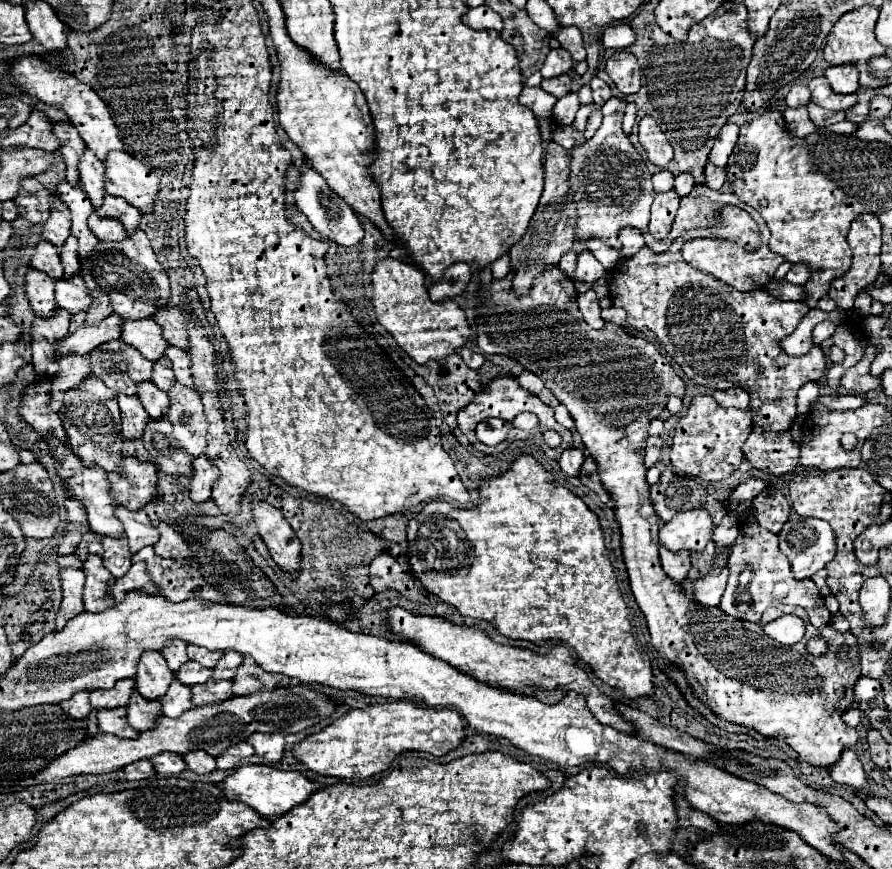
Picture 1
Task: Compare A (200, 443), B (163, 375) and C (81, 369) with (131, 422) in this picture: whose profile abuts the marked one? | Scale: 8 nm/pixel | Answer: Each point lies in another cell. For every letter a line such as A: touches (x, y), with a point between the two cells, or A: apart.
A: apart
B: apart
C: apart

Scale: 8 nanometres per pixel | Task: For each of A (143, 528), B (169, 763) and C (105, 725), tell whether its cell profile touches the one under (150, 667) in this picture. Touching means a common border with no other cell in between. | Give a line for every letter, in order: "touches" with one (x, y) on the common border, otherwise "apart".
A: apart
B: apart
C: apart

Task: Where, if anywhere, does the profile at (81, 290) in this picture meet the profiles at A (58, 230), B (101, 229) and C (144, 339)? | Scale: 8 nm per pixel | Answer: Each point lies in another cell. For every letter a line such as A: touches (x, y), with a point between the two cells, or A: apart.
A: apart
B: apart
C: apart

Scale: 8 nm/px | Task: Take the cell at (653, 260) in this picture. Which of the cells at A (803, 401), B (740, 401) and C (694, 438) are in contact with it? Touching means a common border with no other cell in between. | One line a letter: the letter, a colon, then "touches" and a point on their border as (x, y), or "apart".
A: touches (796, 396)
B: touches (741, 389)
C: touches (752, 417)

